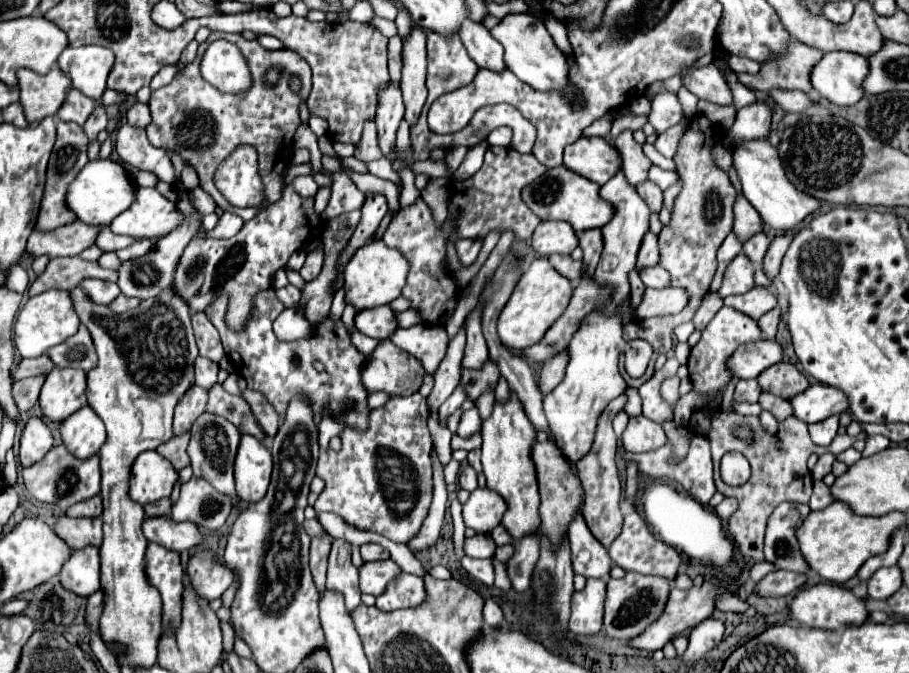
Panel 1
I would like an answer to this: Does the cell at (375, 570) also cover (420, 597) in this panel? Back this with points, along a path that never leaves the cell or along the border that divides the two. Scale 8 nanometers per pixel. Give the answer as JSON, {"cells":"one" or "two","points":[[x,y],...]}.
{"cells":"two","points":[[376,597],[379,597],[380,595],[382,595],[382,593],[385,593],[386,589],[393,582],[397,582],[397,578],[399,578],[403,572]]}

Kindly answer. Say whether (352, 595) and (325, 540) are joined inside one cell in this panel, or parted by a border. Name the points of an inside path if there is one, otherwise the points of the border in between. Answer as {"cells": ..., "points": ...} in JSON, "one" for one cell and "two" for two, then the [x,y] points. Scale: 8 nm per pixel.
{"cells":"two","points":[[325,588],[325,584],[327,581],[327,560],[331,551],[331,544],[333,539]]}

